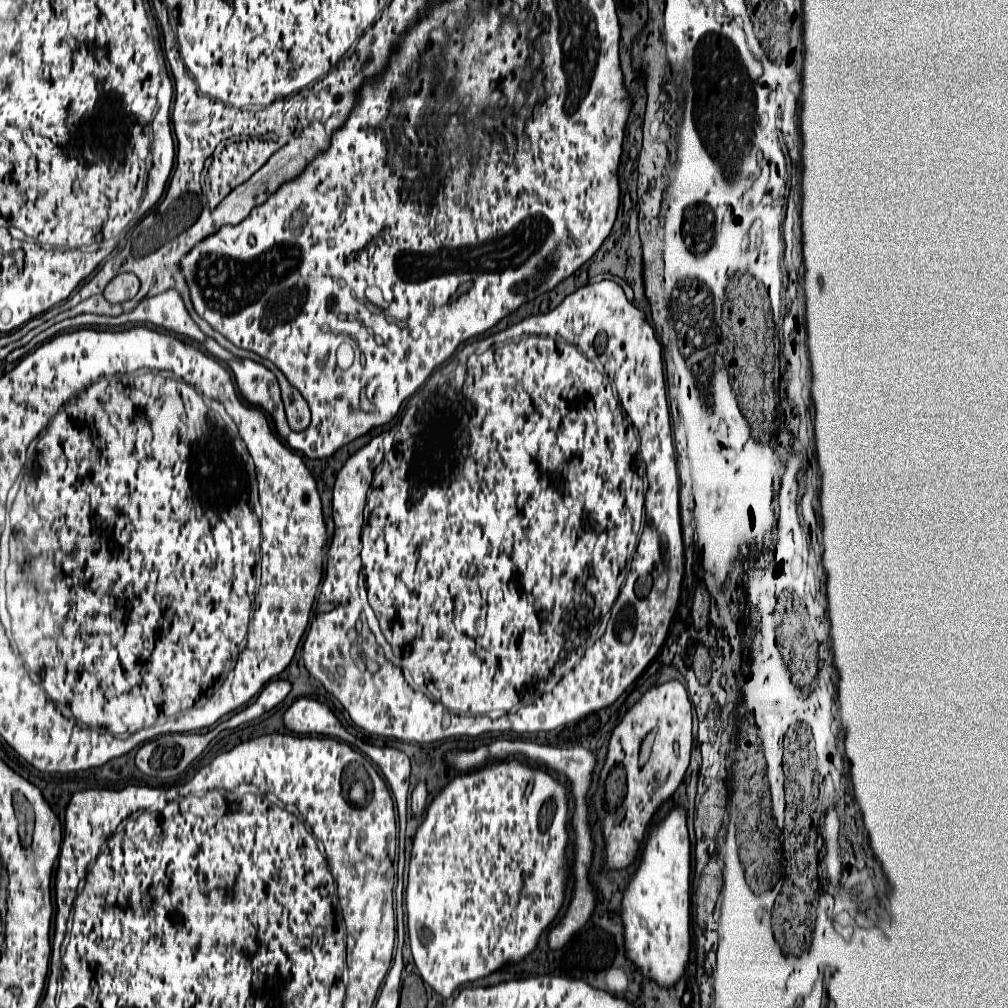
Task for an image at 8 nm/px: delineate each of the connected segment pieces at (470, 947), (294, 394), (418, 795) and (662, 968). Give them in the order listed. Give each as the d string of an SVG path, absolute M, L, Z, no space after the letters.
M517 759L495 761L477 771L453 777L433 797L413 837L405 907L413 961L421 979L435 993L447 999L459 985L483 979L505 965L519 963L537 949L539 937L555 921L565 901L569 879L567 845L567 789L541 767L529 767Z
M275 369L275 375L279 379L279 385L281 385L281 393L283 393L283 403L285 403L285 413L287 413L287 421L289 421L289 427L293 431L303 431L309 421L311 421L311 413L309 413L309 407L307 407L307 401L303 399L303 395L287 381L287 377Z
M417 783L415 789L413 789L413 795L411 795L411 809L415 813L415 817L421 817L423 811L425 811L425 801L427 799L427 789L425 789L425 783Z
M681 807L651 827L641 863L629 881L621 919L625 925L627 957L643 971L645 977L655 979L663 987L671 987L685 973L689 961L689 875L691 875L691 847Z

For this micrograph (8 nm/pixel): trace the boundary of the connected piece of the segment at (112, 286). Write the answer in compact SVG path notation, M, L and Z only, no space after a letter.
M119 273L105 289L105 299L111 303L123 303L125 299L133 299L139 291L139 279L133 273Z

